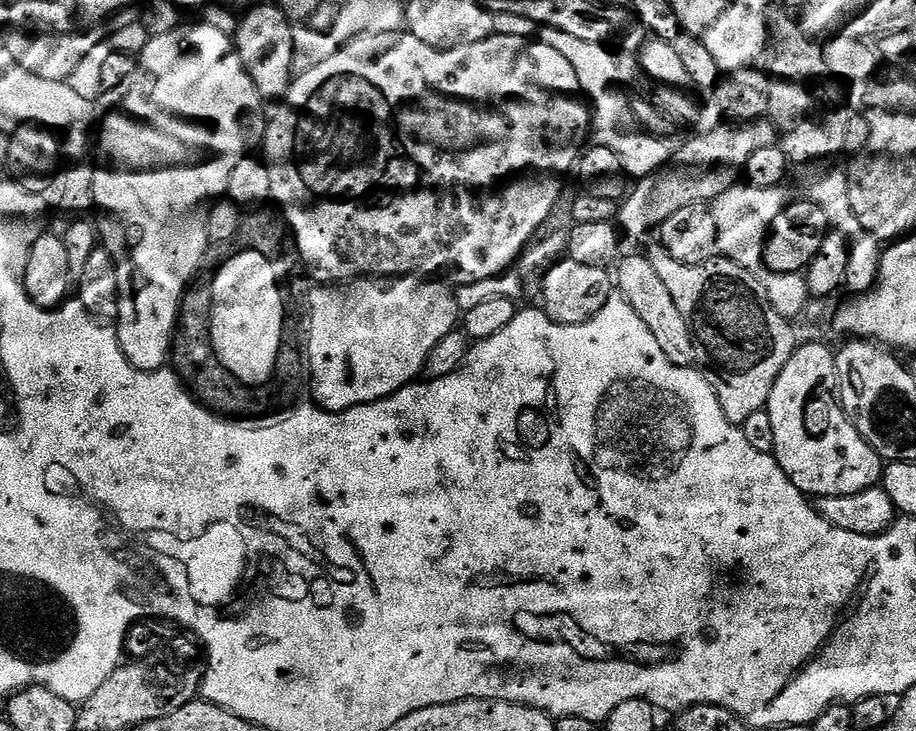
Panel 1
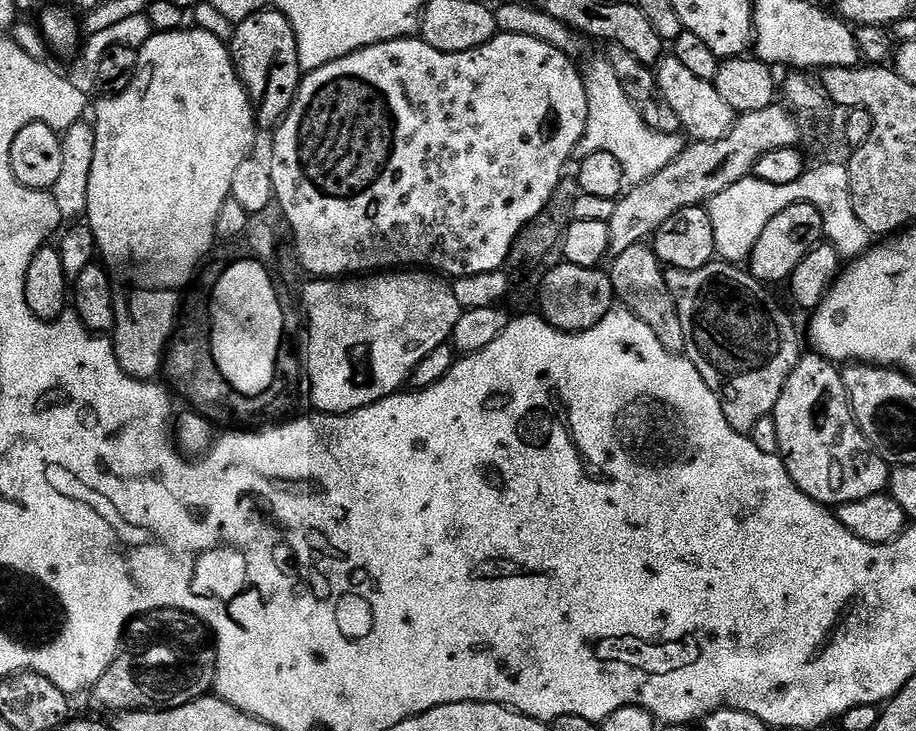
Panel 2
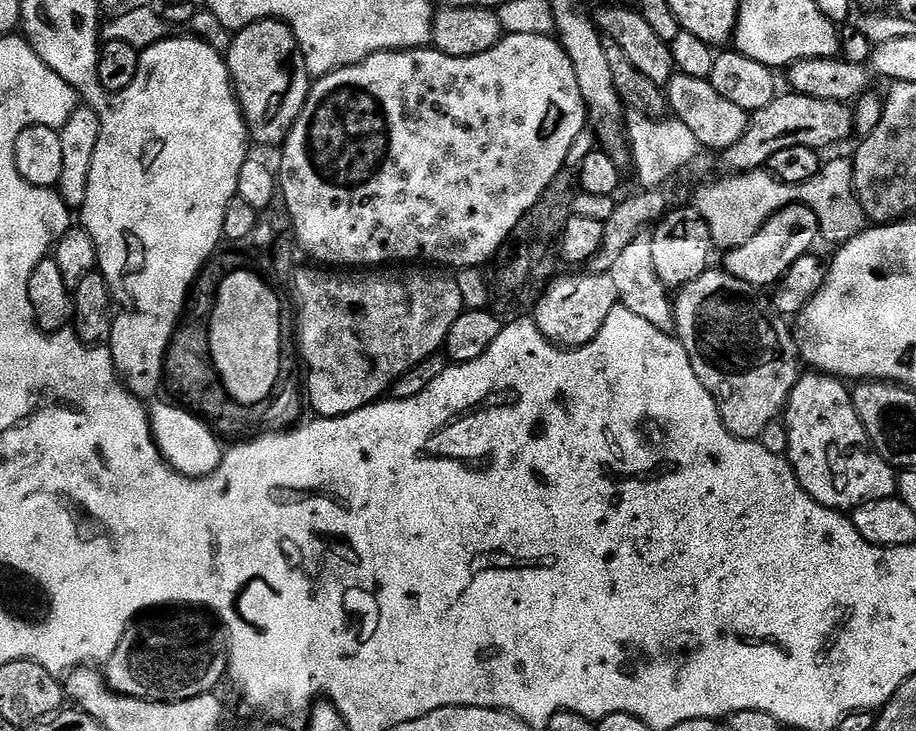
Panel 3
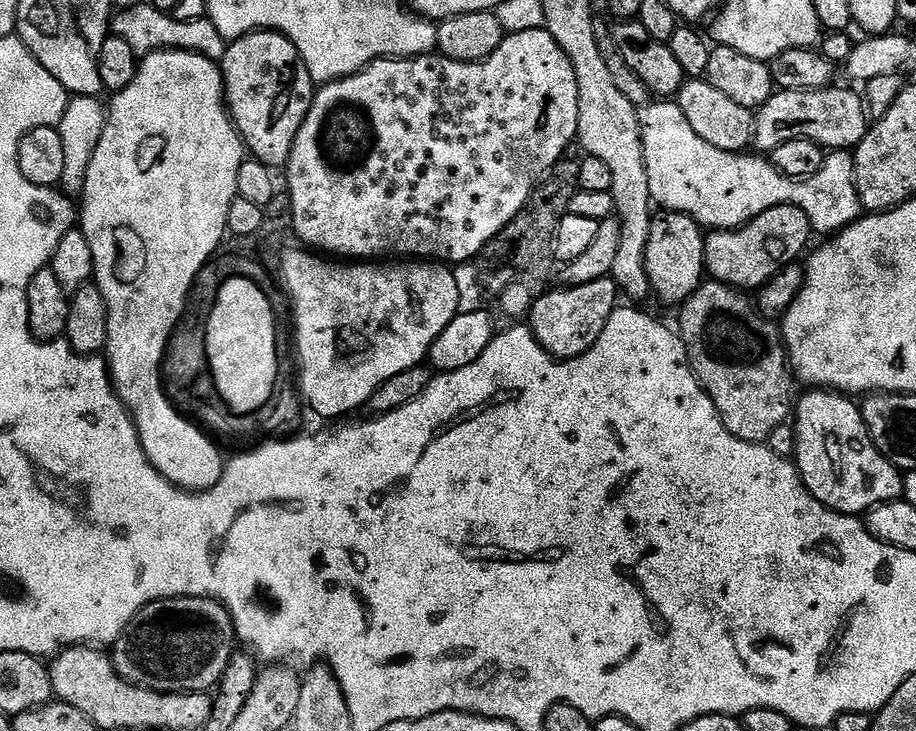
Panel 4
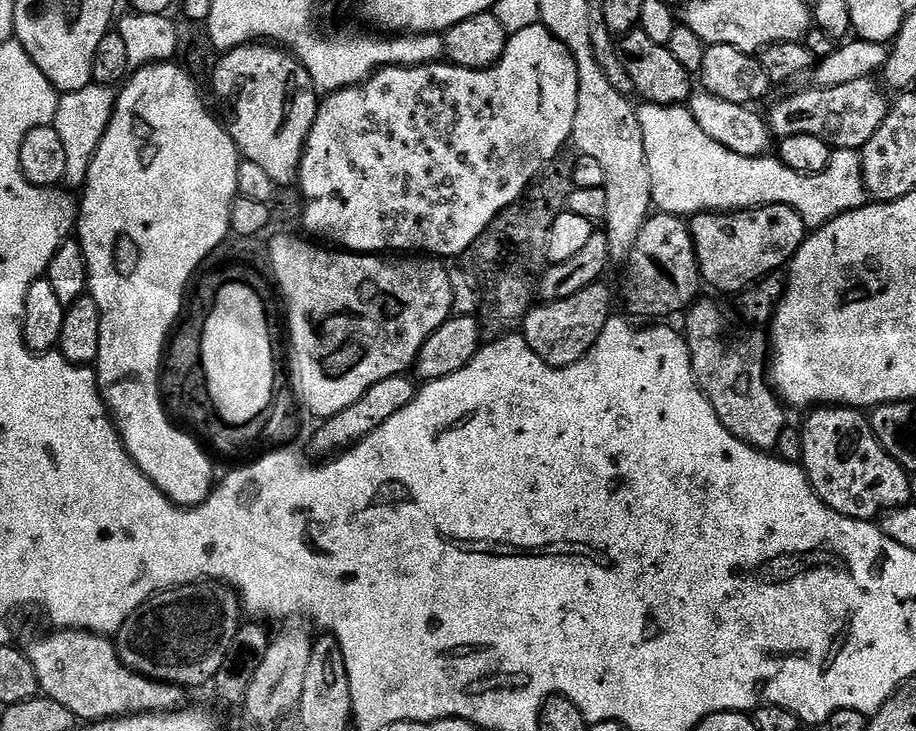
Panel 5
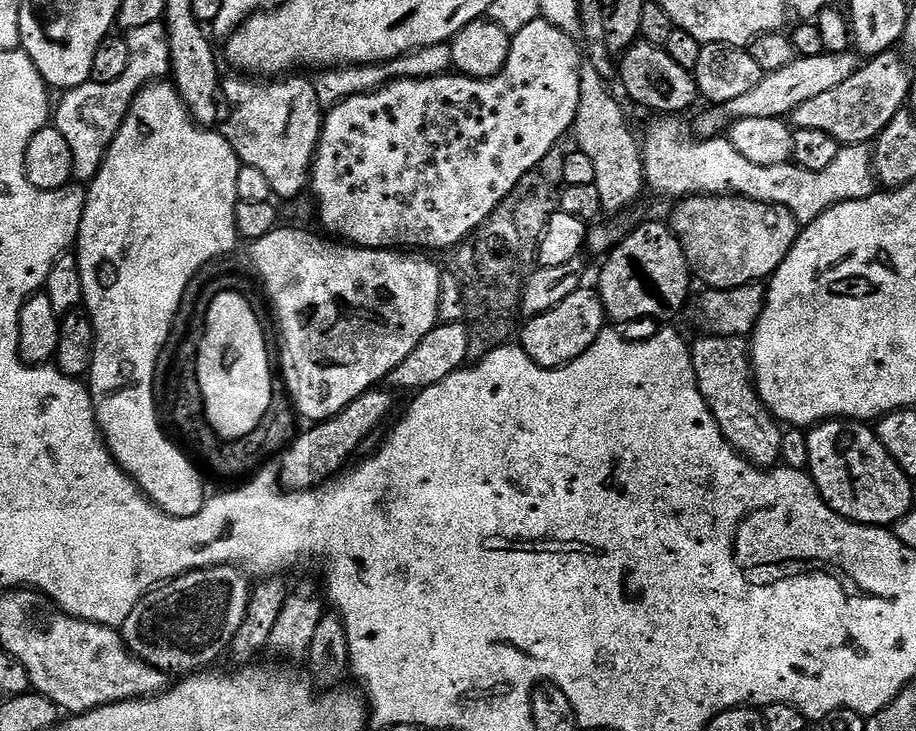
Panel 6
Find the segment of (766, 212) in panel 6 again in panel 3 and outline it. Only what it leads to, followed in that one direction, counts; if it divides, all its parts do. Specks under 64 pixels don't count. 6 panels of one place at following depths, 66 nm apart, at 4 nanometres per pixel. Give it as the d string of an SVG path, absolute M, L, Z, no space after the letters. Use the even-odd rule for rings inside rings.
M787 204L782 210L769 218L761 228L750 238L748 242L737 248L729 248L723 253L722 267L734 278L742 278L742 282L750 282L753 288L761 290L769 286L775 286L784 279L784 275L790 270L798 258L809 255L821 239L820 223L814 214L804 204Z

